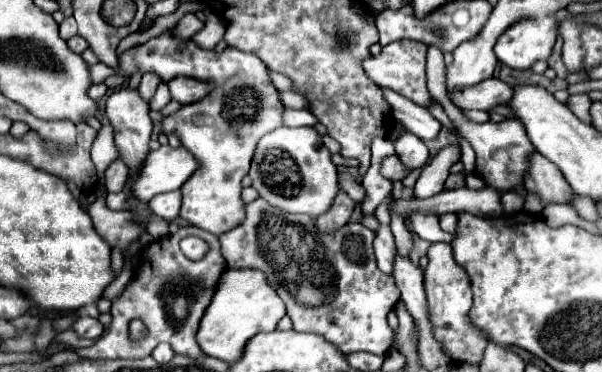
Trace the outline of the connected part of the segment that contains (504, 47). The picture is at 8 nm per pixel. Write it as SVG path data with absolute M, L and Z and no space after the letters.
M555 16L513 24L499 36L495 44L495 54L505 66L527 70L537 60L547 60L551 56L557 32L559 24Z

